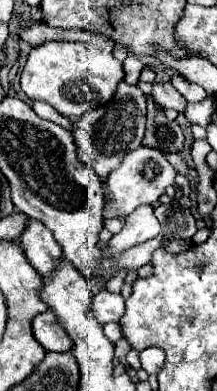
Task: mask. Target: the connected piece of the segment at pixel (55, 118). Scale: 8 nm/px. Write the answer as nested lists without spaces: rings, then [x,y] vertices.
[[[34,101],[32,104],[33,111],[41,118],[55,122],[63,128],[72,131],[72,123],[59,114],[51,105],[43,101]]]

